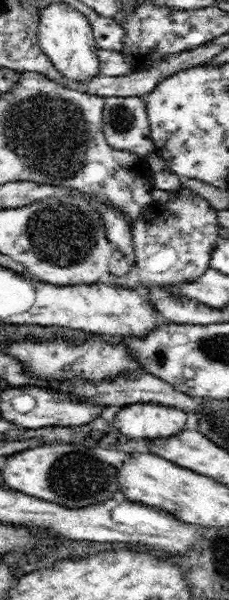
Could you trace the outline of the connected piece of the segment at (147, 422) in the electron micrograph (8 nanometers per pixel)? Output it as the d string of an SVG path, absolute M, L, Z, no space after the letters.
M147 402L131 404L115 416L115 426L129 438L167 438L185 428L187 414Z

